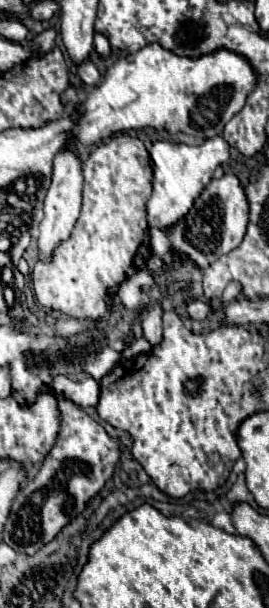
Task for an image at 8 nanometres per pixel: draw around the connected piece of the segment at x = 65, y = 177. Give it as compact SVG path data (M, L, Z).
M72 150L60 152L54 158L54 174L52 174L52 186L48 188L48 194L44 198L44 218L40 222L40 236L38 236L38 258L42 262L50 262L54 250L58 244L66 242L72 234L72 228L80 216L80 204L82 204L82 164L78 160L78 154Z

